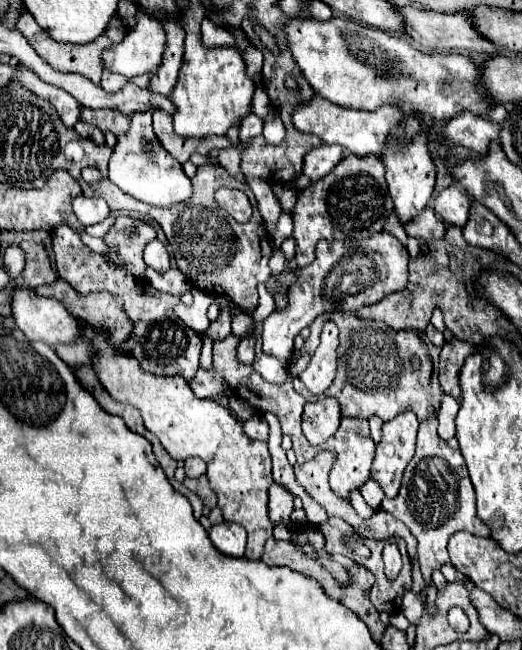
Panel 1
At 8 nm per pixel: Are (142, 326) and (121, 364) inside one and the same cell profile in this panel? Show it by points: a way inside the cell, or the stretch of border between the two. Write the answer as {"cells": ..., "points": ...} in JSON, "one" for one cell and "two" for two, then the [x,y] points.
{"cells":"two","points":[[116,347],[119,353],[134,357],[139,362],[143,371],[159,377],[181,376],[190,384]]}

